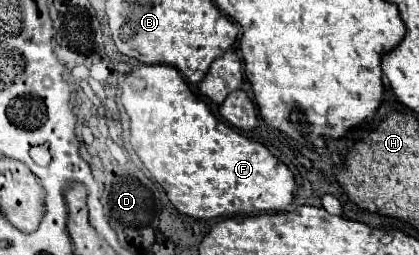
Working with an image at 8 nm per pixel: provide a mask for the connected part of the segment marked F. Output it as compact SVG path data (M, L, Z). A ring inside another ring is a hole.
M156 64L156 66L140 66L140 68L136 68L134 72L130 72L130 74L126 76L126 80L124 80L124 84L122 84L122 104L124 104L124 108L126 108L128 116L130 116L130 122L132 122L132 124L130 124L130 130L132 130L132 134L130 134L130 142L132 142L134 152L138 154L138 158L142 160L142 164L148 168L148 172L150 172L150 174L152 174L152 176L158 180L158 184L160 184L164 190L166 190L166 194L168 194L170 202L176 206L176 210L178 210L178 212L188 214L188 216L192 216L192 218L210 220L210 218L234 216L234 214L282 212L282 210L286 210L286 208L292 204L292 200L294 200L296 180L294 180L294 176L292 176L290 168L288 168L284 162L280 162L276 156L272 156L264 144L260 144L260 142L256 142L256 140L250 140L250 138L242 136L240 132L236 132L234 128L230 128L226 122L218 120L218 118L216 118L216 116L210 112L210 106L208 106L208 104L206 104L206 102L204 102L200 96L196 96L196 94L194 94L194 92L188 88L188 84L184 82L182 74L180 74L176 68L166 66L166 64Z

